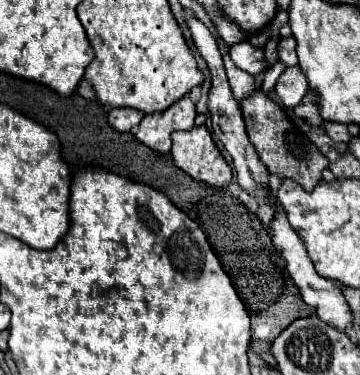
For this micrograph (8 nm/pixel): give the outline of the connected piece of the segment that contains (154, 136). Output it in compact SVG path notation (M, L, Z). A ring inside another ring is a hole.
M182 97L172 107L160 113L144 115L138 127L138 141L148 145L150 149L158 153L170 153L170 133L172 131L186 131L194 127L196 107L190 97Z

